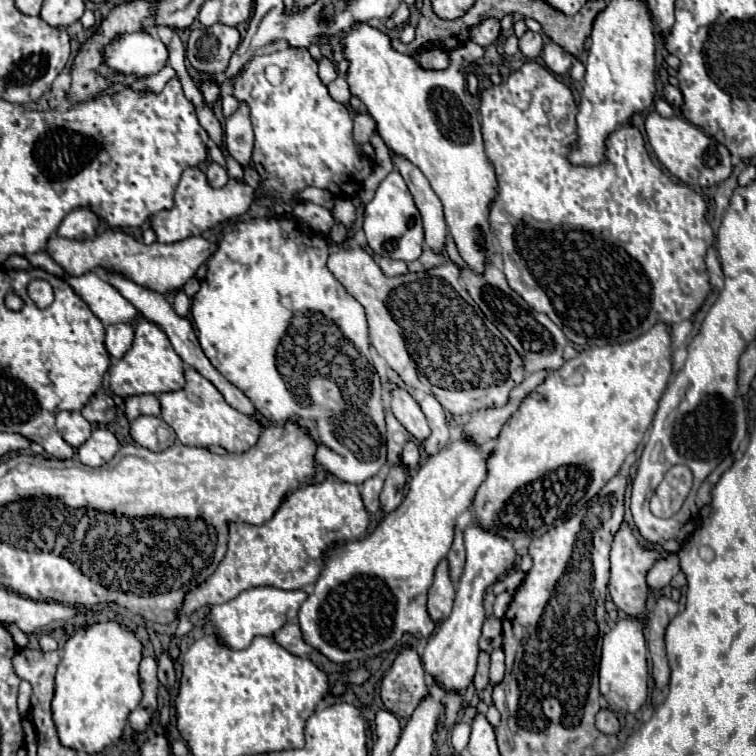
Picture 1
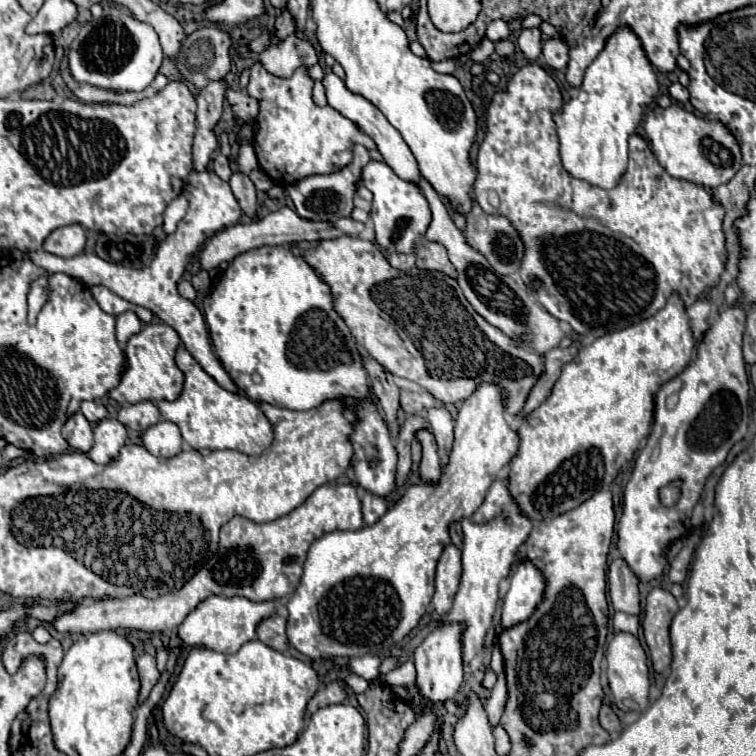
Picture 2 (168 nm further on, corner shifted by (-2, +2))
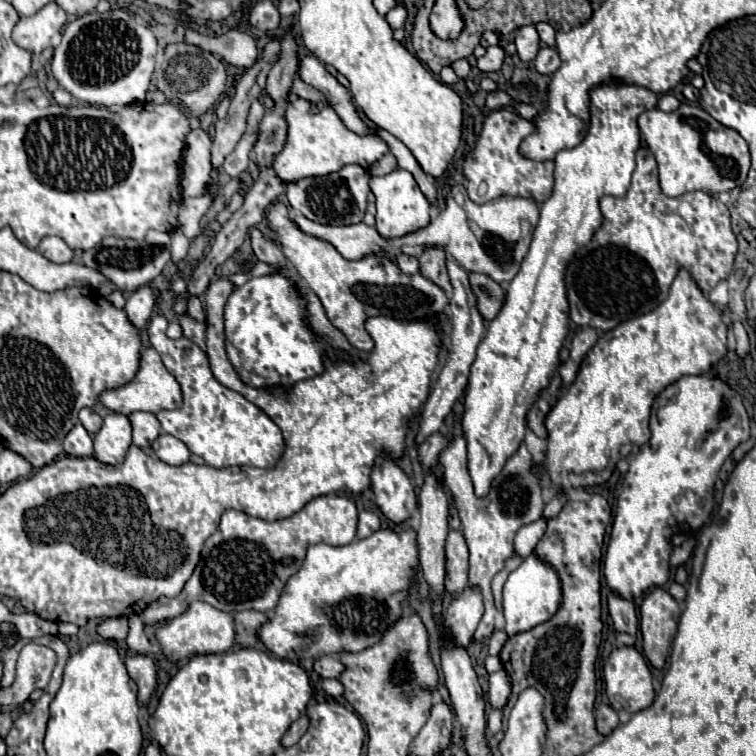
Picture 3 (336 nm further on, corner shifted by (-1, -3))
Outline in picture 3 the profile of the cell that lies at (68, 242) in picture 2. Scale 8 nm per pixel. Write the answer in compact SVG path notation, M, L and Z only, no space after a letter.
M60 237L42 239L42 243L38 245L38 251L42 251L42 255L46 255L46 259L54 263L68 263L72 261L72 255L74 255L74 251Z

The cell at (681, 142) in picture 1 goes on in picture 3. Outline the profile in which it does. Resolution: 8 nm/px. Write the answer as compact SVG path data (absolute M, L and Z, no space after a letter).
M680 105L672 113L660 109L644 111L638 117L638 127L650 151L658 161L660 187L668 197L678 197L688 191L704 191L716 195L730 191L746 181L750 169L750 153L742 135L712 119L700 105Z

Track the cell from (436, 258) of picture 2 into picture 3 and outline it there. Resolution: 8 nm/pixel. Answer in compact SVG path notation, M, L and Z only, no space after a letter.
M426 249L420 257L420 273L434 281L438 287L442 287L448 295L452 295L452 283L448 277L448 269L446 269L446 253L442 249Z

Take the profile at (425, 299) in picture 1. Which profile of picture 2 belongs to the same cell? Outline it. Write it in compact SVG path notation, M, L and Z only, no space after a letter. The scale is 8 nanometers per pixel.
M351 236L321 240L315 248L305 250L303 258L323 278L323 282L329 284L335 312L343 318L343 322L347 322L347 328L351 330L357 344L361 344L391 374L421 384L445 404L467 398L479 382L495 382L505 390L507 412L519 414L523 410L531 388L543 374L541 356L531 348L515 344L501 330L485 322L471 308L457 280L443 274L421 272L419 268L413 268L411 272L395 270L373 242Z

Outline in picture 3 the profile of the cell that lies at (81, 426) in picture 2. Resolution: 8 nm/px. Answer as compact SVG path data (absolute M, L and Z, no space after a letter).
M80 423L74 425L70 433L64 437L64 451L72 457L90 457L94 453L92 437Z

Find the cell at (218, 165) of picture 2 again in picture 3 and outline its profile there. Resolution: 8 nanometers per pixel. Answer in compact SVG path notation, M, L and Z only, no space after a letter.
M244 135L242 141L238 143L238 147L226 155L224 163L222 163L222 169L230 175L230 177L238 177L242 171L248 169L248 161L250 161L250 151L254 147L254 141L256 141L256 135Z

